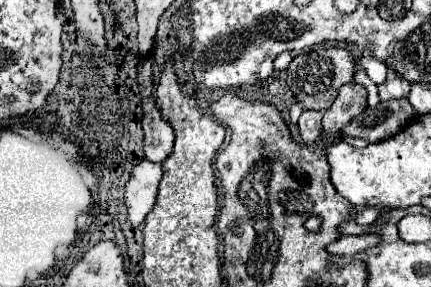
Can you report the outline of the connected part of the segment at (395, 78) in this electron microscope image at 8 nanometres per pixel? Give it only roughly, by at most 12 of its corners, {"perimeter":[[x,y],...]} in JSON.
{"perimeter":[[388,66],[378,86],[382,102],[406,98],[410,82]]}

